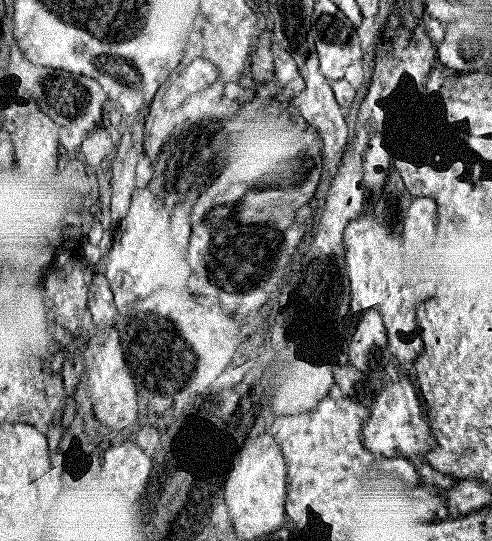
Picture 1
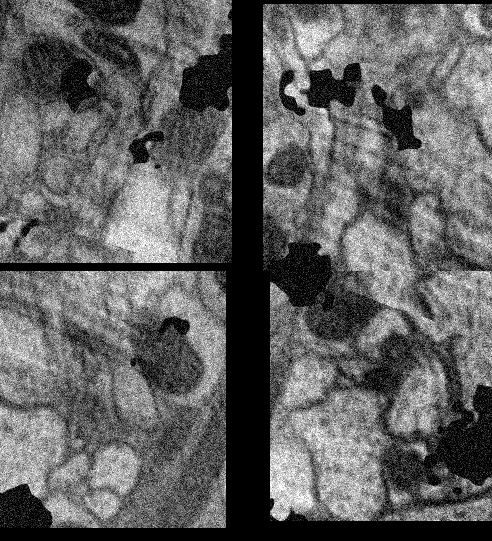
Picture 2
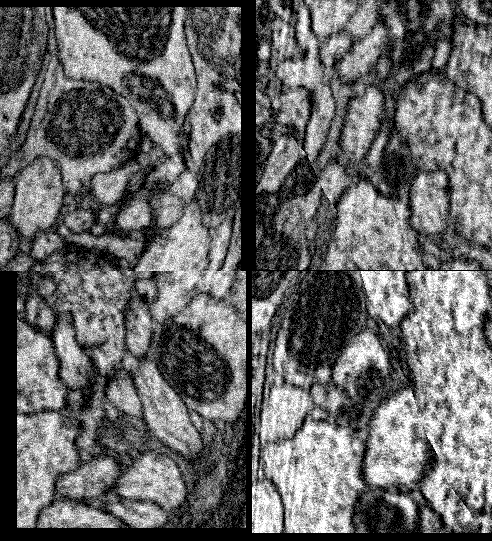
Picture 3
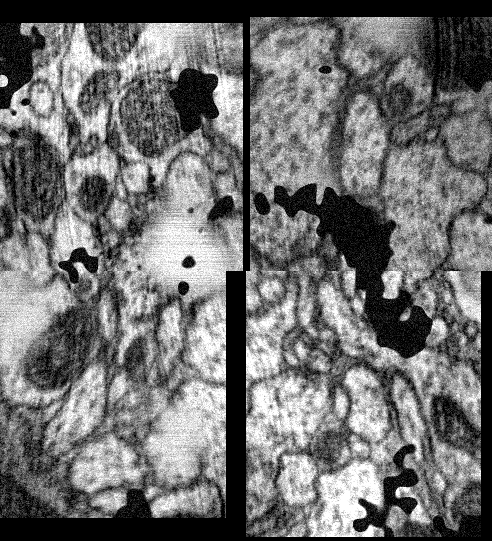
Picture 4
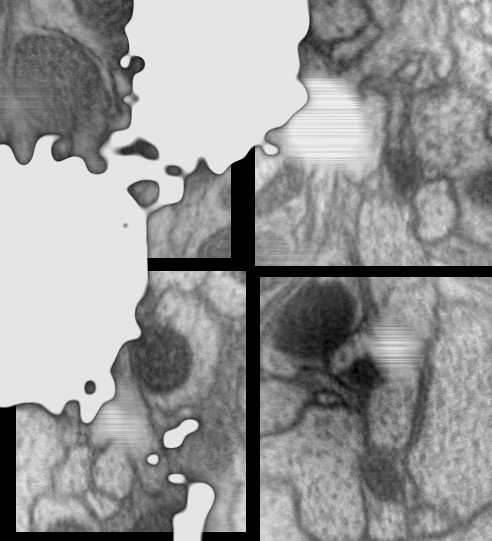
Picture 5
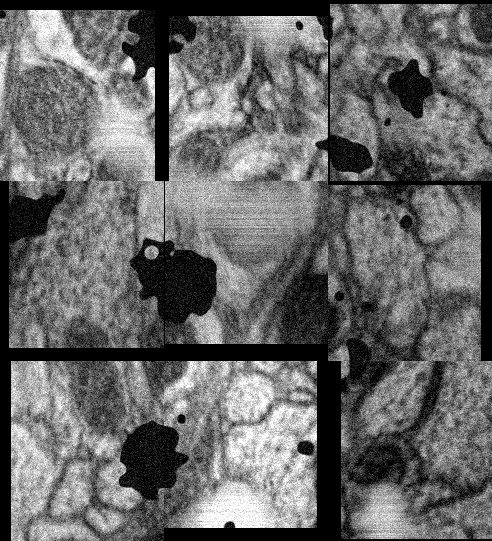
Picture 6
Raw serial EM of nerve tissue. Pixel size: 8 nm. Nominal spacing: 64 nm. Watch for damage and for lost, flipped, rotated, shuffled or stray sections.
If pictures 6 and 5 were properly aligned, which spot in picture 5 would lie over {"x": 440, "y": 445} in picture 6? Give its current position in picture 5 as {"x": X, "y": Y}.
{"x": 429, "y": 473}

